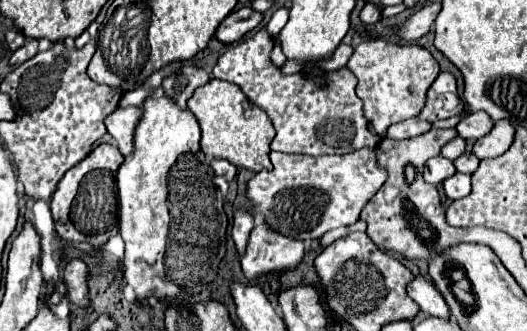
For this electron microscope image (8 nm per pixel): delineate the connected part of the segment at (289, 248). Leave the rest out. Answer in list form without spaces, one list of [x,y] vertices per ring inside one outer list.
[[[267,224],[251,230],[247,252],[241,260],[243,274],[249,282],[271,270],[293,270],[303,258],[303,242],[273,232]]]

